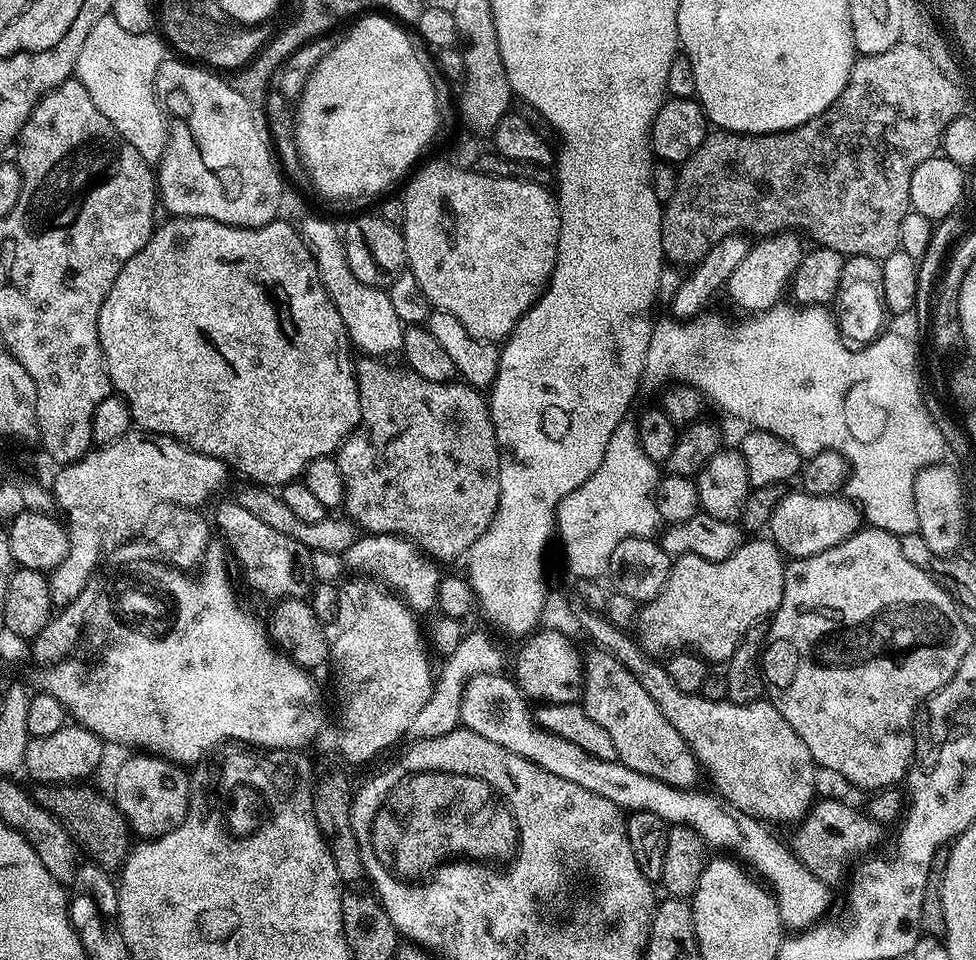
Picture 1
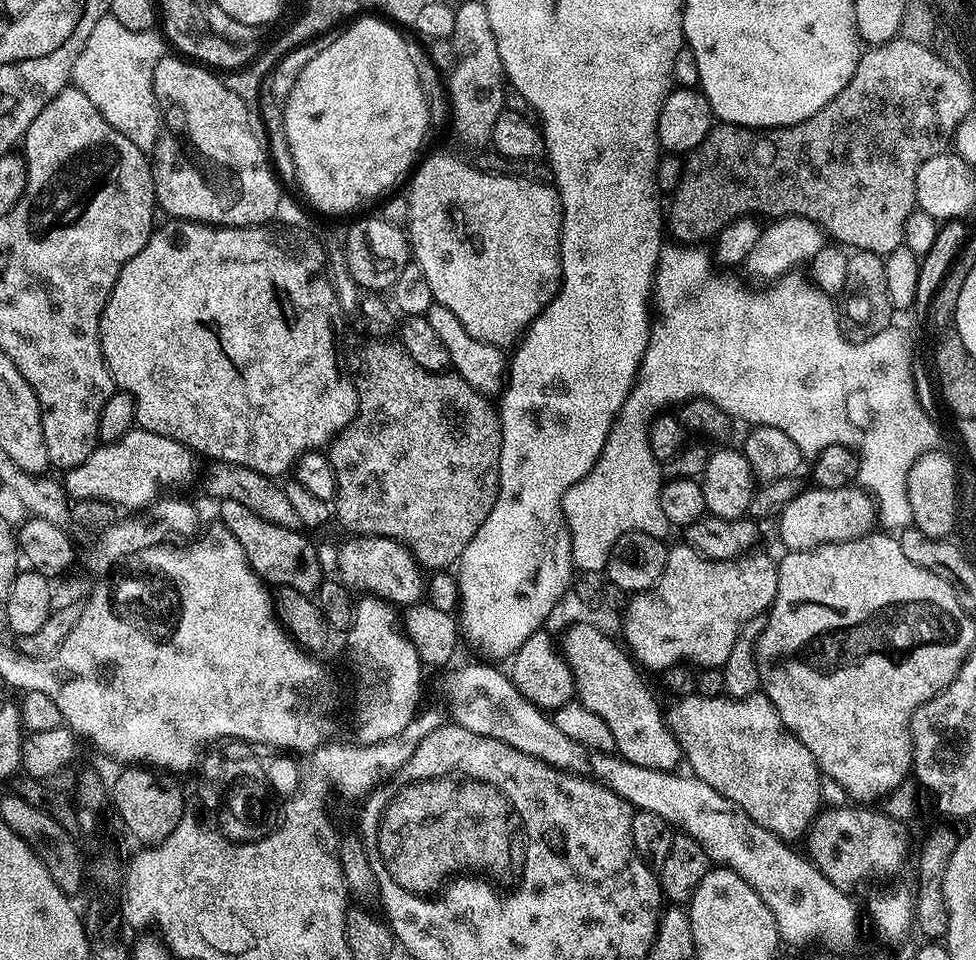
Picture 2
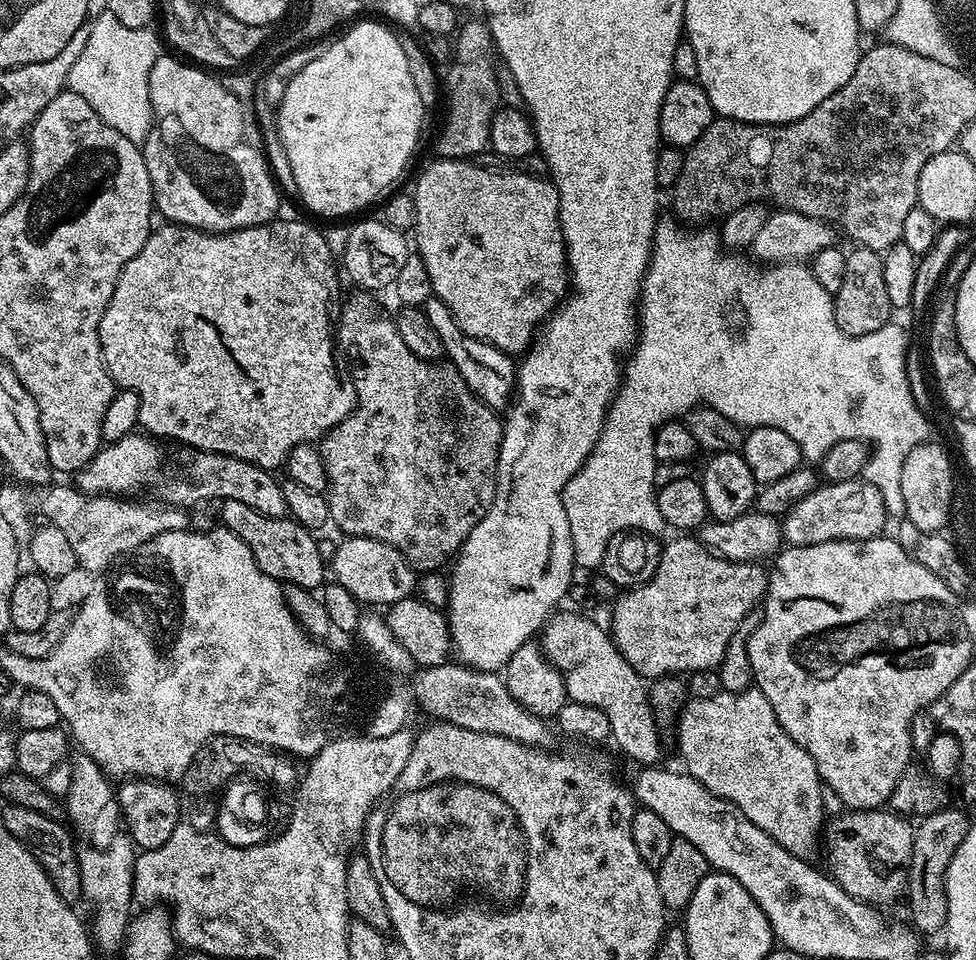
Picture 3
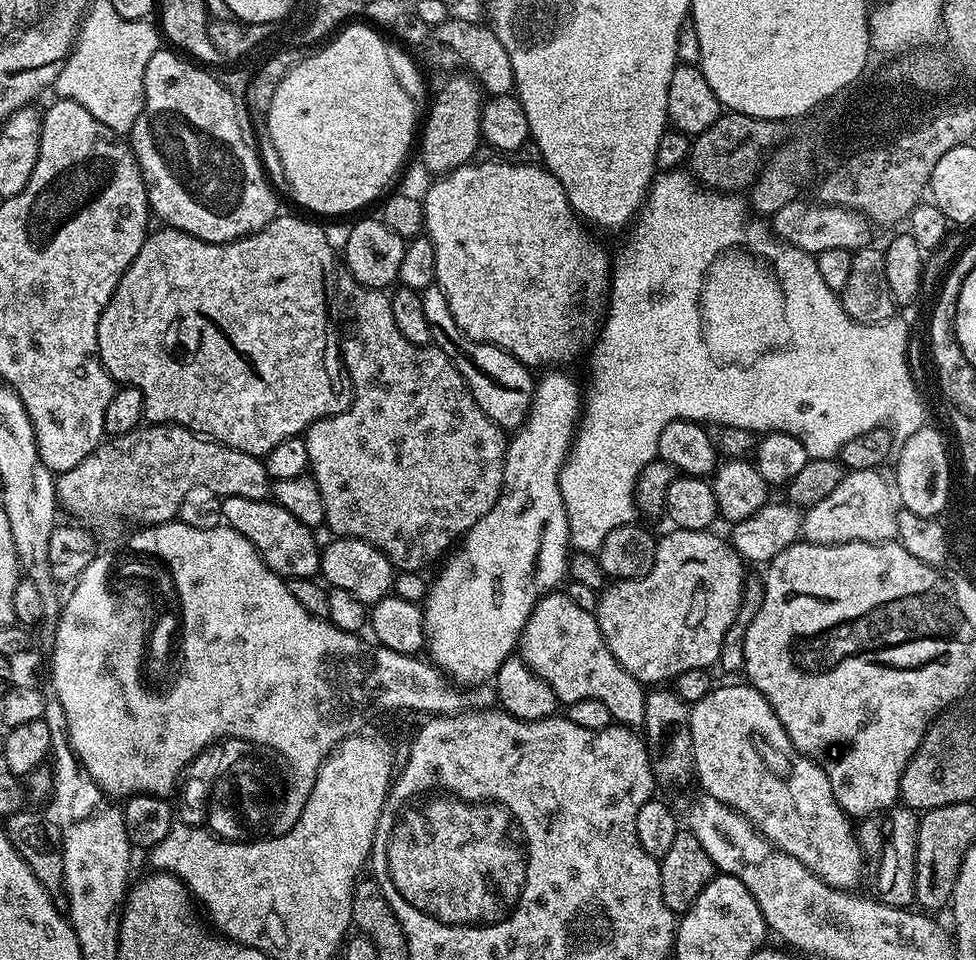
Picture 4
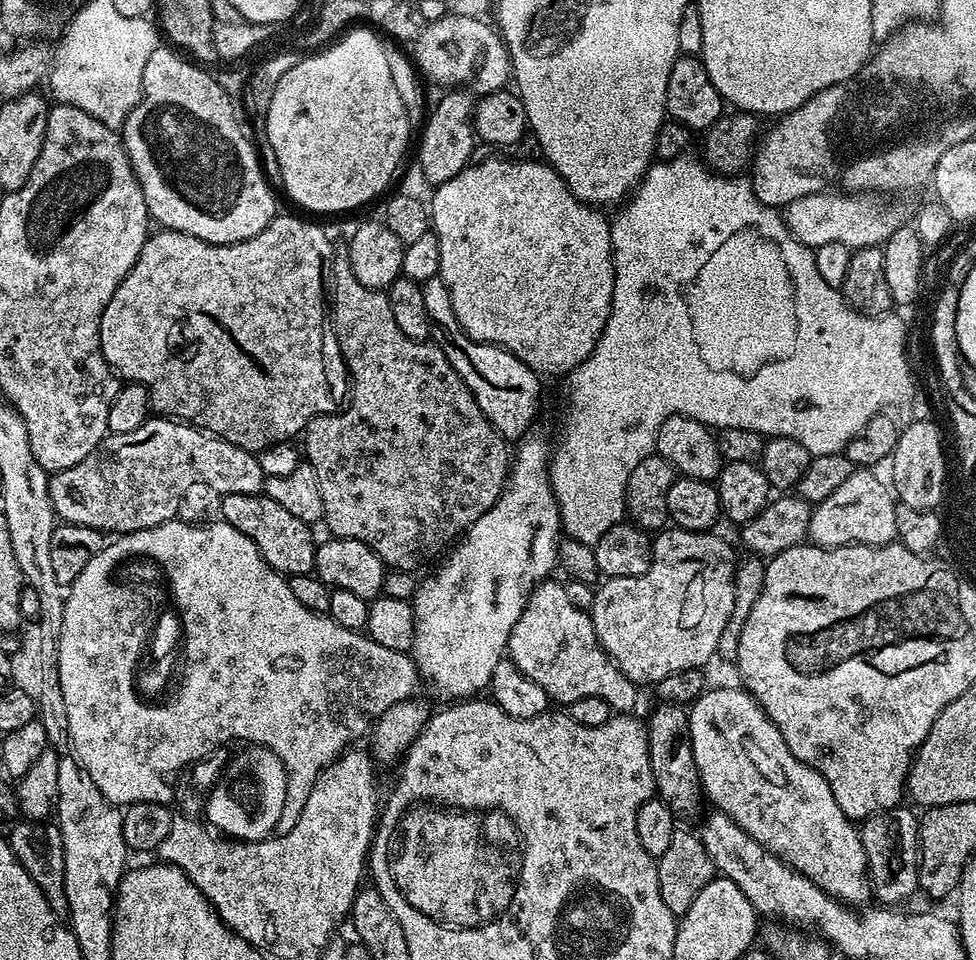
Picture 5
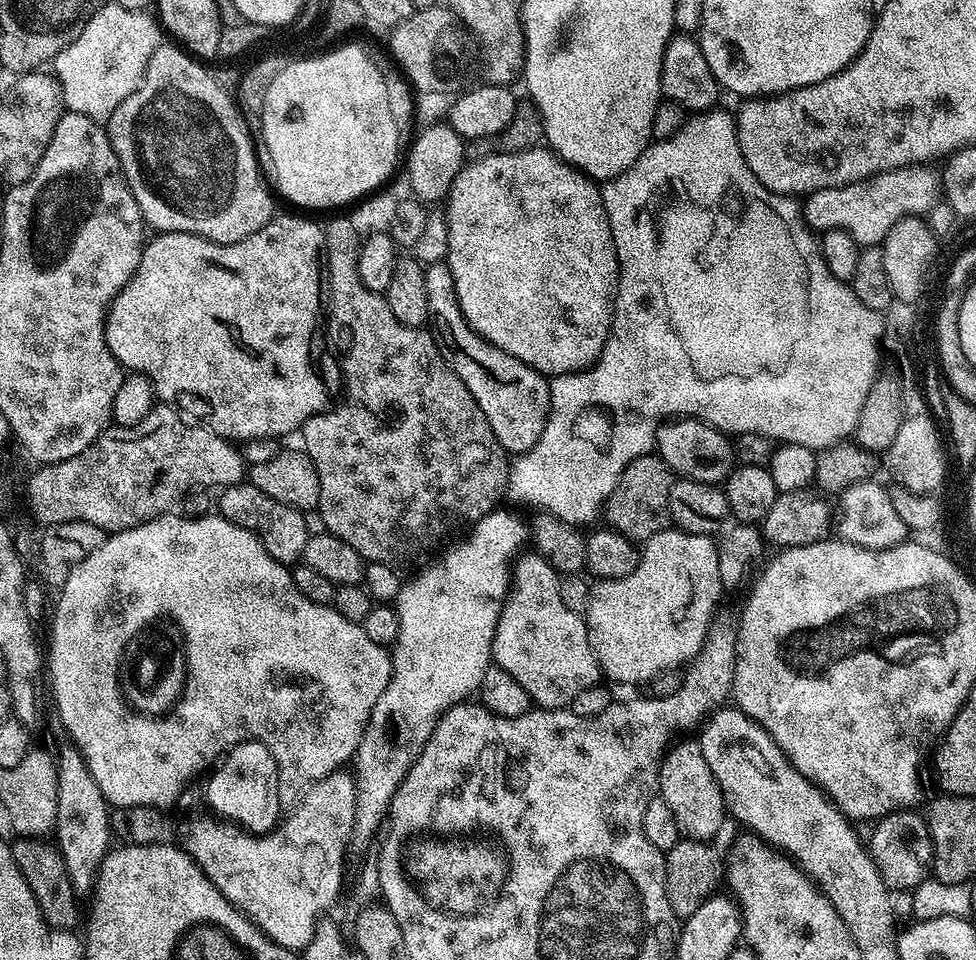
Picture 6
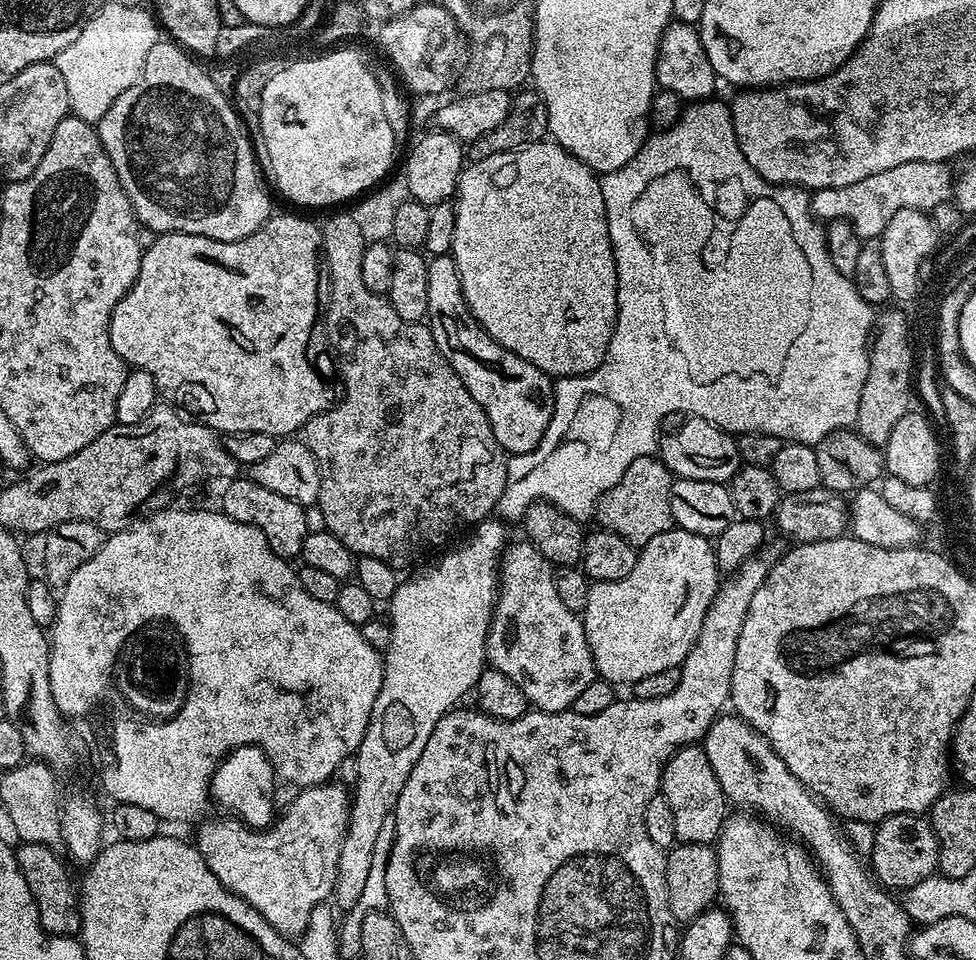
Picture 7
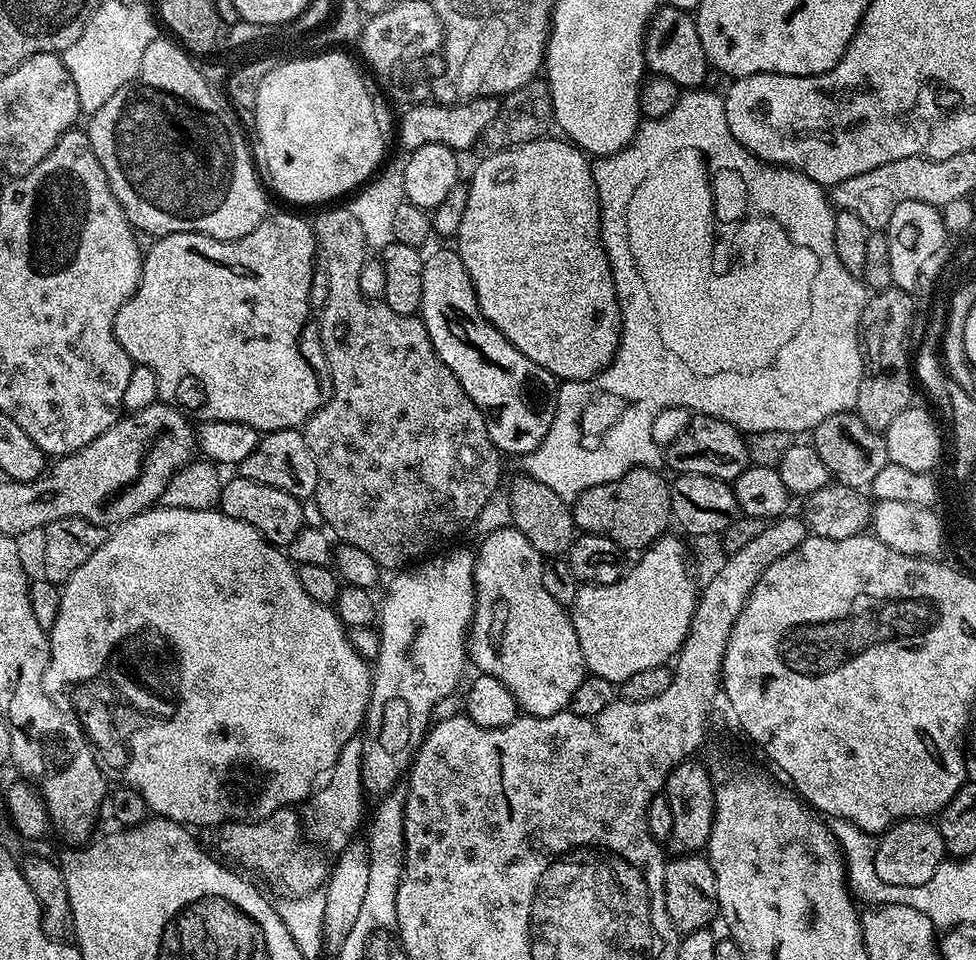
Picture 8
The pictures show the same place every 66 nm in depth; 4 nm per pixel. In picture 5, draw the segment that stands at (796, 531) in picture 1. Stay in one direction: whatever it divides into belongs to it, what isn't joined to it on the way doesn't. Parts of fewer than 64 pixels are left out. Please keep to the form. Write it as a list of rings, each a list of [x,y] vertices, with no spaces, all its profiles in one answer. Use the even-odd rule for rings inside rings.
[[[853,470],[830,498],[813,507],[807,535],[811,543],[818,548],[845,548],[857,542],[879,546],[896,536],[897,501],[889,485],[885,481],[884,485],[872,472],[875,471]]]

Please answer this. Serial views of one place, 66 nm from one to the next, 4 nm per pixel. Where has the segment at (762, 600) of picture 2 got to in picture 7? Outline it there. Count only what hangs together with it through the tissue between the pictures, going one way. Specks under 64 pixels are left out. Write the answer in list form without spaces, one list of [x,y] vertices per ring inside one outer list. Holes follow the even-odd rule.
[[[674,526],[639,549],[634,570],[626,578],[593,583],[582,619],[599,679],[631,686],[658,670],[679,668],[702,630],[702,618],[721,579],[713,541]]]

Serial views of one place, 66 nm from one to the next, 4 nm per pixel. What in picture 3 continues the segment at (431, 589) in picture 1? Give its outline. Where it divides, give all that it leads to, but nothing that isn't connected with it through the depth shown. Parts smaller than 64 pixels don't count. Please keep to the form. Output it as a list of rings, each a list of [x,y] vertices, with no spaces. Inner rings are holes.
[[[350,536],[337,543],[334,558],[330,561],[330,572],[336,575],[333,576],[335,583],[346,586],[346,590],[350,590],[350,594],[354,594],[354,598],[364,606],[397,604],[409,599],[418,588],[417,573],[399,550],[365,536]]]

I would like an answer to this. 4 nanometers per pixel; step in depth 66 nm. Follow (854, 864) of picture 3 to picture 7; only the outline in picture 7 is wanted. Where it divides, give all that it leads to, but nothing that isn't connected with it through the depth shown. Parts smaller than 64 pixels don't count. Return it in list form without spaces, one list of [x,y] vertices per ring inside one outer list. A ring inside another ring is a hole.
[[[903,812],[888,816],[874,828],[874,846],[870,853],[870,868],[875,879],[888,890],[907,890],[918,886],[937,871],[938,842],[931,823],[923,815]]]

